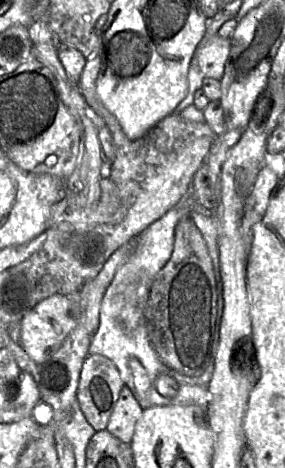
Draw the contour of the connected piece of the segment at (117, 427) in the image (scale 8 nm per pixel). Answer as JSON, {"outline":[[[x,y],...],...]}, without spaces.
{"outline":[[[127,385],[120,391],[106,430],[124,443],[131,443],[143,409]]]}

